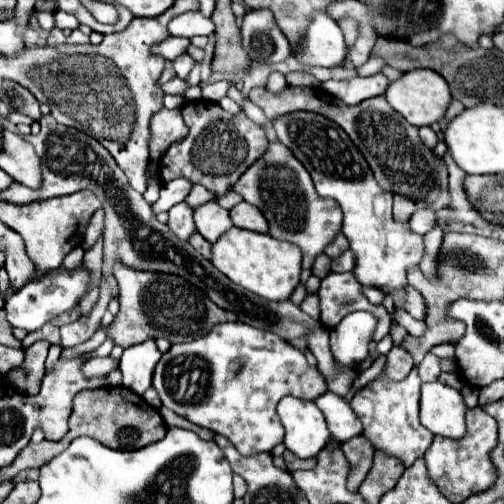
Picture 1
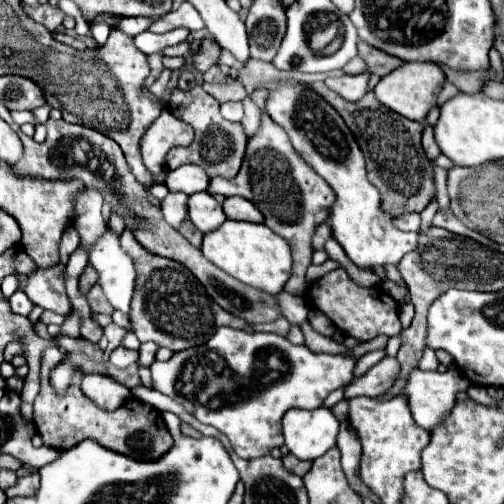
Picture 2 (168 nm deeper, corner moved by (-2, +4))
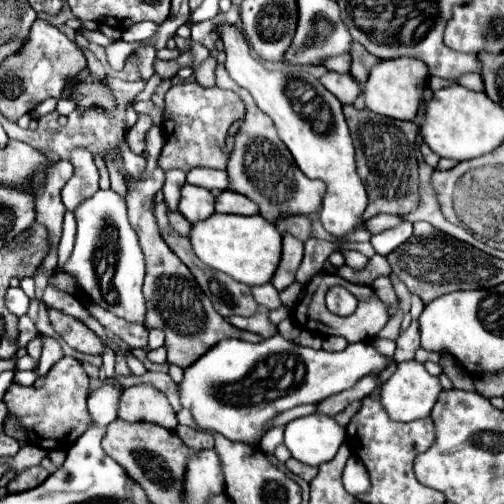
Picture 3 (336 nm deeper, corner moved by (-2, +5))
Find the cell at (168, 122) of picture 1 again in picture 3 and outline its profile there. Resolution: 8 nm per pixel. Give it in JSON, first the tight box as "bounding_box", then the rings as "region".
{"bounding_box":[127,126,263,368],"region":[[[151,126],[151,130],[145,136],[147,168],[139,180],[131,180],[131,184],[127,184],[127,212],[129,212],[131,226],[135,228],[135,232],[139,236],[139,246],[143,248],[143,254],[145,254],[146,270],[145,284],[143,284],[143,294],[147,300],[145,328],[147,330],[163,328],[167,362],[187,368],[193,360],[203,356],[213,344],[217,344],[223,338],[239,338],[239,340],[247,340],[247,342],[261,342],[263,338],[259,334],[239,330],[233,324],[229,324],[227,318],[219,316],[219,312],[215,312],[211,300],[203,296],[203,290],[195,282],[189,268],[183,266],[183,262],[171,252],[171,248],[161,238],[159,226],[151,212],[151,200],[153,200],[155,192],[163,188],[163,180],[165,180],[165,172],[157,164],[165,142],[167,142],[167,138],[165,138],[163,128]]]}

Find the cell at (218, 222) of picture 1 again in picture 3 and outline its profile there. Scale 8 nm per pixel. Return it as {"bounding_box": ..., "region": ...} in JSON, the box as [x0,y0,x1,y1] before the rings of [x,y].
{"bounding_box":[179,184,215,222],"region":[[[185,184],[183,186],[183,194],[181,194],[181,204],[179,204],[179,210],[181,214],[189,220],[189,222],[201,222],[201,220],[207,220],[215,208],[215,198],[213,194],[207,190],[207,188],[201,188],[201,186],[191,186],[191,184]]]}

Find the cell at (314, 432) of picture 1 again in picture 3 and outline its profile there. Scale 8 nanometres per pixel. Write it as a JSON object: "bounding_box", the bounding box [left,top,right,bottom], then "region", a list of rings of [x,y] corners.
{"bounding_box":[285,414,345,466],"region":[[[309,414],[285,424],[285,446],[303,464],[319,466],[331,460],[345,442],[345,428],[331,416]]]}

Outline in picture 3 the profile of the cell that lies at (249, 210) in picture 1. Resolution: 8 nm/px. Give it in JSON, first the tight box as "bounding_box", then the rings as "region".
{"bounding_box":[215,190,259,216],"region":[[[225,190],[215,198],[215,212],[221,214],[241,214],[241,216],[255,216],[259,214],[259,208],[253,200],[247,196],[241,196],[237,192]]]}

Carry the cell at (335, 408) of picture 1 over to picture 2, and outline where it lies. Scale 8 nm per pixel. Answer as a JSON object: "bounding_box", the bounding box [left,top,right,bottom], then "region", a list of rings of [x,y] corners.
{"bounding_box":[337,421,373,499],"region":[[[347,421],[341,423],[337,447],[341,449],[341,455],[343,455],[343,471],[345,471],[345,475],[347,475],[349,487],[351,487],[353,491],[357,491],[361,497],[373,499],[373,493],[371,493],[369,487],[361,481],[361,475],[359,475],[361,445],[359,445],[359,439],[355,437],[355,431],[351,431],[351,427],[349,427]]]}

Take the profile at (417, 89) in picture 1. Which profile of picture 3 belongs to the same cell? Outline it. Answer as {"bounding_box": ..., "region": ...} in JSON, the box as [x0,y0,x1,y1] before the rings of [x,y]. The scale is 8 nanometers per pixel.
{"bounding_box":[363,58,427,120],"region":[[[395,58],[395,60],[381,60],[369,74],[369,80],[363,88],[365,92],[365,106],[371,112],[381,116],[397,118],[397,120],[413,120],[417,110],[423,102],[423,88],[427,86],[427,64],[415,58]]]}

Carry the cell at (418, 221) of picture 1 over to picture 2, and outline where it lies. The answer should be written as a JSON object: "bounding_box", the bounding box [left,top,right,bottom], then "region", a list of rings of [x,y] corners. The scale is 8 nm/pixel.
{"bounding_box":[393,213,421,231],"region":[[[409,213],[409,215],[399,215],[399,217],[393,217],[393,225],[401,231],[419,231],[419,225],[421,225],[421,217],[419,213]]]}

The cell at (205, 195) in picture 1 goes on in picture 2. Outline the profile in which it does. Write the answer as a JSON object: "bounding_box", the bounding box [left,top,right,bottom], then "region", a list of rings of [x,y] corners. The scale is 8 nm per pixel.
{"bounding_box":[207,113,335,295],"region":[[[267,113],[261,115],[261,127],[259,131],[247,139],[247,149],[243,157],[243,165],[239,173],[233,179],[225,177],[213,177],[211,185],[207,189],[209,193],[221,193],[225,197],[239,195],[257,205],[257,209],[265,217],[265,225],[281,235],[293,255],[293,271],[289,281],[285,283],[285,291],[291,295],[303,295],[307,289],[305,271],[311,265],[311,237],[315,233],[315,227],[327,219],[327,209],[331,209],[331,201],[335,201],[333,189],[323,181],[317,173],[311,173],[299,157],[295,157],[295,149],[291,149],[291,143],[287,141],[287,133]]]}

